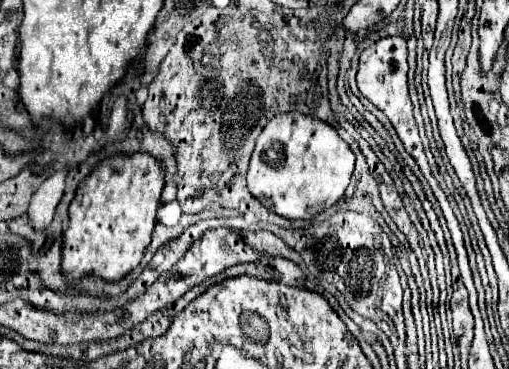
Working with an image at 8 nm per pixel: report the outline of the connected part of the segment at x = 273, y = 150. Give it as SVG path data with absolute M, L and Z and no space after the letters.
M279 113L255 143L247 187L265 207L287 219L313 219L335 205L353 175L355 155L325 121L301 113Z

